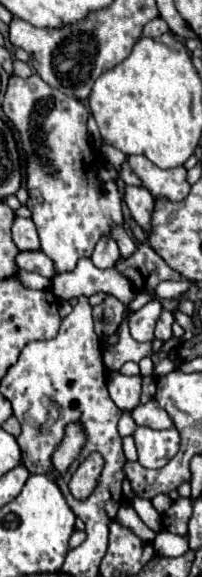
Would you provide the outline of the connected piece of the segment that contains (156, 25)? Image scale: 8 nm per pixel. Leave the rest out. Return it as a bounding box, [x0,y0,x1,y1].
[142,18,170,38]

